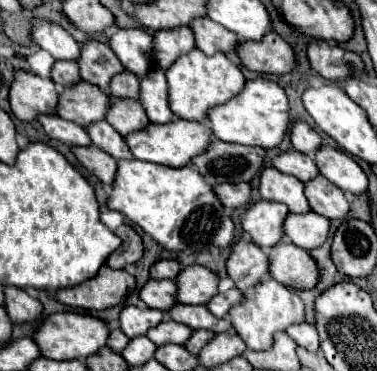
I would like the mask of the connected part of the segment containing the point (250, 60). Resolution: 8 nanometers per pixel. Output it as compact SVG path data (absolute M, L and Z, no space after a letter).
M276 32L266 34L262 42L240 40L236 54L248 70L268 72L268 74L286 74L296 66L296 56L288 42L284 42Z

